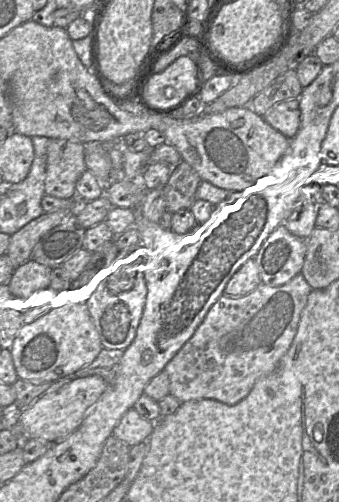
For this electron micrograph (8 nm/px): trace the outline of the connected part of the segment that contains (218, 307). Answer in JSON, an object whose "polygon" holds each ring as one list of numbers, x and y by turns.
{"polygon":[[302,274,280,286,261,283,243,296,225,293,211,306,192,337,167,363,164,370,170,379,170,393,181,403,196,399,215,399,234,405,245,398,255,382,276,370,296,335,302,311,312,288]]}

